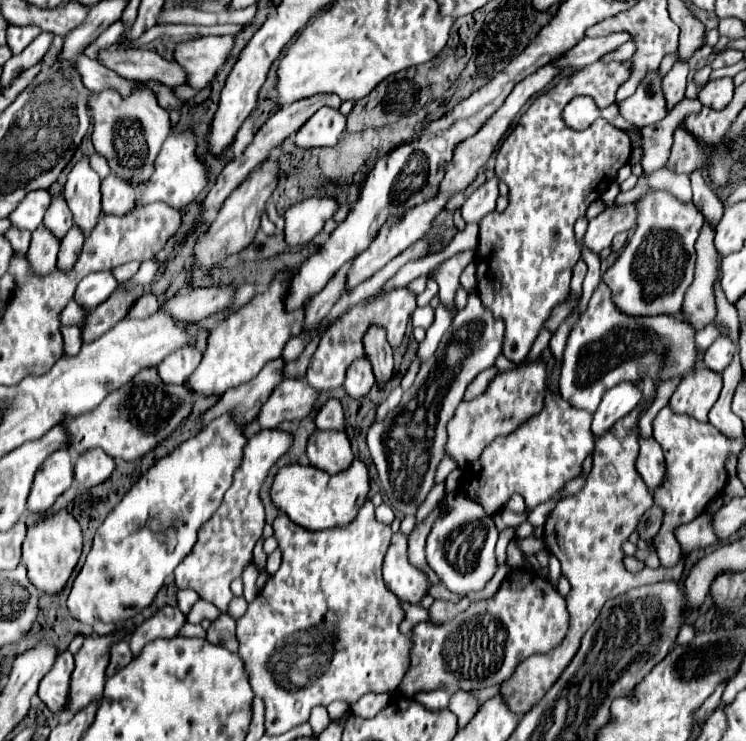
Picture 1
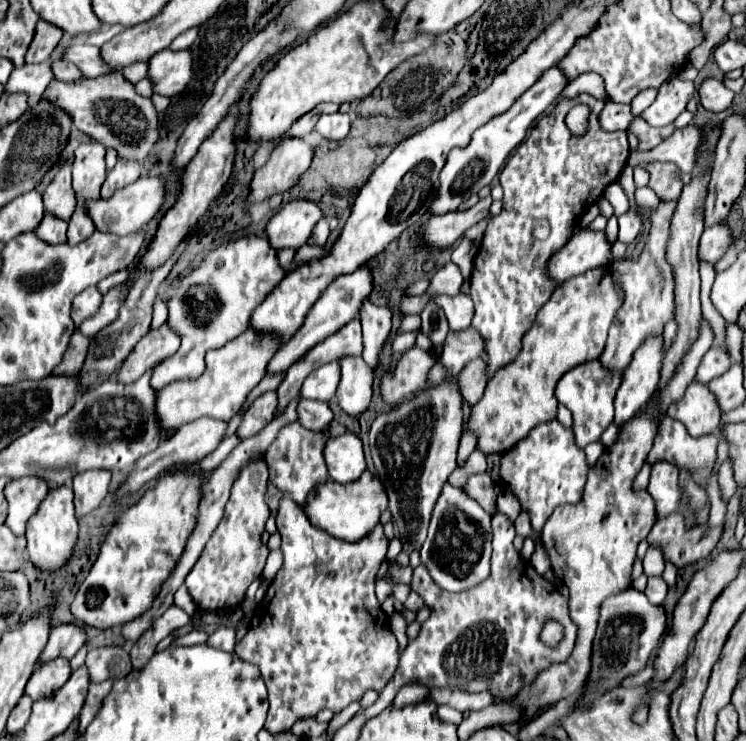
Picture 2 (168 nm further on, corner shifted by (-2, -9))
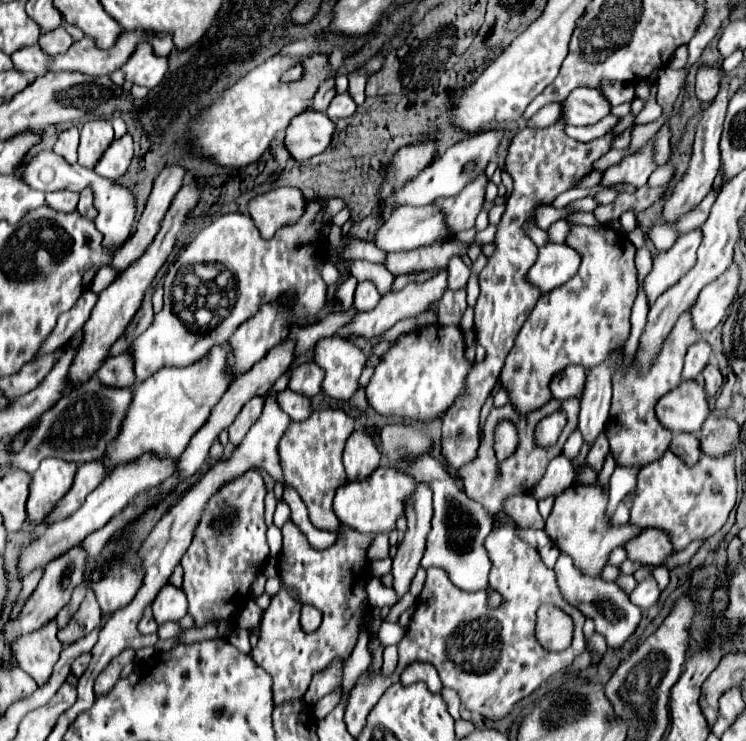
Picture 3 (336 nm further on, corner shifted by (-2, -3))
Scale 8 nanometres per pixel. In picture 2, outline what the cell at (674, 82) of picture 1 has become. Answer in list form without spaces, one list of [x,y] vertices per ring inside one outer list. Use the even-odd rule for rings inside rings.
[[[688,124],[680,130],[674,130],[674,134],[668,140],[664,140],[660,146],[656,146],[646,154],[640,154],[634,150],[628,158],[628,164],[634,166],[638,162],[652,162],[652,160],[674,162],[684,174],[692,174],[692,170],[696,168],[698,148],[702,140],[704,140],[704,130]]]

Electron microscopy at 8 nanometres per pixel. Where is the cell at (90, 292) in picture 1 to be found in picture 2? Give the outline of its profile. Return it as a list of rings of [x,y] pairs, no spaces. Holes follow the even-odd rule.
[[[92,286],[88,290],[84,290],[84,294],[78,294],[72,302],[72,320],[78,326],[84,318],[92,316],[102,302],[102,292],[98,290],[98,286]]]

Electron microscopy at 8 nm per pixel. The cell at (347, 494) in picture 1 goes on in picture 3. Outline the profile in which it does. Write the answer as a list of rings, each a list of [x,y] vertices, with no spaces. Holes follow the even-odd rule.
[[[380,466],[368,480],[348,482],[346,486],[338,488],[334,498],[334,512],[344,526],[354,528],[358,532],[392,532],[396,530],[398,516],[404,514],[404,504],[412,494],[412,488],[416,488],[416,480],[412,480],[412,476],[408,476],[406,472],[396,472],[388,466]]]

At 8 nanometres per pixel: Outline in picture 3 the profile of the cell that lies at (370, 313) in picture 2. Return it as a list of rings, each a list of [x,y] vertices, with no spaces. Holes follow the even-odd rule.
[[[358,282],[356,294],[354,294],[354,308],[358,312],[372,310],[380,300],[380,294],[372,282]]]

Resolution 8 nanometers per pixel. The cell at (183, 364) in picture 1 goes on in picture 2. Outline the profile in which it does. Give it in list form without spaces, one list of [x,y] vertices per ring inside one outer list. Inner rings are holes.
[[[246,236],[224,242],[206,254],[204,262],[192,270],[182,282],[174,298],[168,300],[170,326],[180,334],[180,350],[160,362],[152,374],[152,388],[168,386],[178,378],[198,378],[204,372],[204,354],[210,348],[218,348],[236,338],[250,326],[254,308],[264,296],[284,278],[284,270],[276,260],[276,250],[268,246],[264,236]]]

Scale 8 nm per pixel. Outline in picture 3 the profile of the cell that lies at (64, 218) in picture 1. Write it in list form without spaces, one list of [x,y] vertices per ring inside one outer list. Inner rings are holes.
[[[72,126],[72,128],[68,128],[68,130],[64,130],[64,132],[60,134],[60,138],[58,138],[56,146],[54,146],[54,152],[60,154],[60,156],[64,156],[70,164],[74,164],[74,162],[78,160],[78,154],[76,154],[78,136],[80,136],[78,128]]]

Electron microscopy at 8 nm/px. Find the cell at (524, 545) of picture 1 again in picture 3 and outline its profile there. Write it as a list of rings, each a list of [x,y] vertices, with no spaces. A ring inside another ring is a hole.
[[[510,496],[501,511],[511,517],[518,526],[534,529],[545,527],[545,519],[536,508],[534,496]]]

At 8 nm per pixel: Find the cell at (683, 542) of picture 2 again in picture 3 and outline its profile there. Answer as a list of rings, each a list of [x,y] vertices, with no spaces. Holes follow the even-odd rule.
[[[646,528],[644,532],[628,540],[622,548],[626,550],[630,560],[640,564],[656,564],[656,566],[662,564],[666,556],[674,552],[668,536],[664,536],[664,532],[656,528]]]

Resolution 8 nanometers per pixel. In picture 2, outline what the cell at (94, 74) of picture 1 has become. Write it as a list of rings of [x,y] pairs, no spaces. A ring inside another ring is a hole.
[[[58,60],[54,64],[54,76],[60,82],[76,82],[76,78],[82,78],[80,70],[76,70],[76,66],[72,66],[72,62],[64,62],[64,60]]]

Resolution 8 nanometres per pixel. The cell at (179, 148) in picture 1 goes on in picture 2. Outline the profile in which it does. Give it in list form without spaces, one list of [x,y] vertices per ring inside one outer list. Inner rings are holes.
[[[144,176],[138,182],[134,182],[132,186],[118,190],[110,200],[92,200],[88,202],[88,214],[96,224],[96,230],[100,232],[112,232],[112,234],[120,234],[126,236],[130,232],[140,230],[142,226],[146,226],[164,206],[168,194],[168,182],[164,180],[164,176]]]

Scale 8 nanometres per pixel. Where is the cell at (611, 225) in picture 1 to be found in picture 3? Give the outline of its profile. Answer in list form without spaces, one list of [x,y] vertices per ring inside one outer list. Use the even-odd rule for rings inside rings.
[[[546,244],[538,252],[538,260],[528,270],[526,280],[548,294],[550,290],[568,282],[580,268],[580,254],[566,244]]]

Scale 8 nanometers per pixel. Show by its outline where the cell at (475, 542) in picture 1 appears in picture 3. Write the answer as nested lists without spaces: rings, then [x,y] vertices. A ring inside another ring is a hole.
[[[430,454],[420,456],[416,464],[412,464],[412,472],[420,476],[432,488],[434,494],[434,518],[432,518],[432,532],[428,534],[426,552],[422,558],[422,568],[428,570],[432,566],[440,566],[448,572],[450,580],[468,592],[484,590],[488,586],[488,572],[490,572],[490,558],[484,548],[486,536],[492,532],[492,516],[484,512],[484,508],[470,500],[460,484],[446,472],[442,462],[434,460]]]

